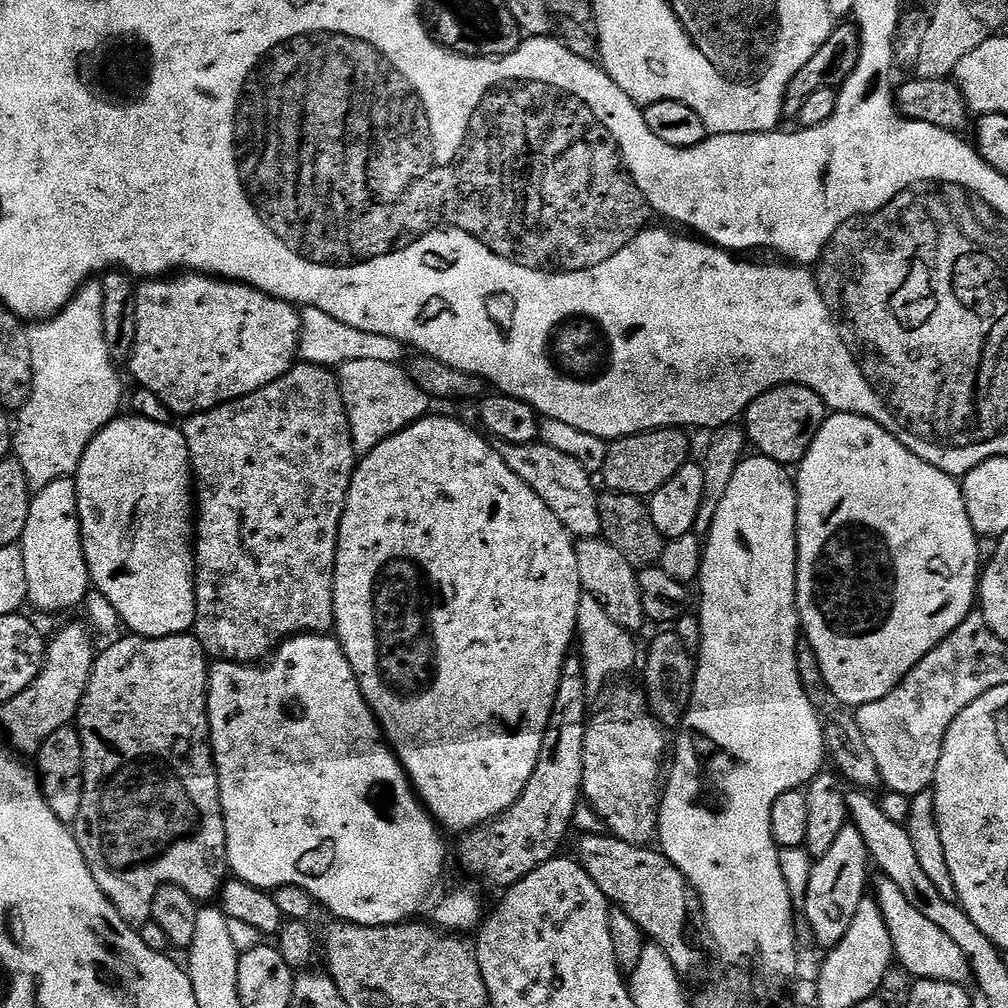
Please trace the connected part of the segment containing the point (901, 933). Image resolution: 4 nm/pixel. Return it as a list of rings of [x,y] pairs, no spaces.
[[[880,878],[874,893],[876,904],[882,910],[886,930],[890,930],[892,951],[898,964],[916,980],[941,980],[951,984],[964,984],[970,973],[966,958],[956,942],[942,929],[930,922],[920,911],[914,910],[898,886],[887,878]]]

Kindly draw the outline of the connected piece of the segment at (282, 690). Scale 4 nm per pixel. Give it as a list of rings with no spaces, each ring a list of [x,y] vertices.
[[[293,634],[276,649],[271,659],[259,666],[232,664],[228,660],[213,663],[208,673],[208,729],[212,735],[212,756],[216,760],[216,773],[220,783],[228,866],[235,879],[265,890],[278,886],[302,886],[302,890],[312,895],[321,909],[329,908],[336,915],[333,917],[337,921],[371,928],[423,918],[441,930],[453,934],[468,934],[468,931],[471,933],[481,923],[480,900],[470,889],[452,888],[448,892],[448,884],[444,881],[444,867],[448,864],[445,833],[432,819],[428,809],[421,804],[400,760],[384,739],[372,707],[366,702],[358,686],[358,678],[354,678],[354,670],[335,635]]]

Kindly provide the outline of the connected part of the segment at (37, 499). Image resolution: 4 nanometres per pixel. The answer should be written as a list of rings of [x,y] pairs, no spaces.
[[[72,478],[55,480],[33,495],[30,518],[19,547],[25,559],[27,603],[40,612],[64,612],[76,608],[90,593],[86,554],[82,546],[78,514],[78,490]]]

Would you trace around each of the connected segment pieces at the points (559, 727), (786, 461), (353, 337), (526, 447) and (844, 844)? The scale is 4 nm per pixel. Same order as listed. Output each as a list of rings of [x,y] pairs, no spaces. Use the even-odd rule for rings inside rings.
[[[569,654],[564,659],[562,674],[558,678],[558,694],[552,699],[550,722],[542,738],[542,750],[526,790],[506,811],[493,816],[486,824],[473,828],[460,844],[460,860],[472,876],[484,884],[493,884],[507,890],[526,874],[538,870],[557,855],[573,827],[576,809],[581,807],[584,791],[584,747],[590,719],[588,712],[588,683],[584,662],[579,655]]]
[[[780,384],[750,402],[742,417],[742,427],[749,445],[759,455],[785,466],[796,466],[810,450],[825,419],[826,405],[817,392],[801,384]]]
[[[300,308],[300,350],[299,359],[305,364],[317,364],[323,368],[339,370],[346,362],[390,362],[403,365],[406,345],[398,342],[398,338],[390,338],[387,334],[374,334],[367,330],[356,330],[354,326],[346,326],[338,318],[328,314],[321,308]]]
[[[543,442],[535,444],[505,444],[499,445],[498,451],[506,466],[558,514],[558,522],[573,537],[585,540],[591,536],[600,536],[602,532],[602,518],[600,517],[600,496],[592,485],[593,477],[574,458],[562,454],[562,450],[554,450]]]
[[[851,822],[842,826],[826,854],[815,857],[810,870],[810,886],[806,886],[802,915],[808,919],[808,928],[813,938],[821,944],[821,949],[838,946],[838,942],[846,936],[846,930],[850,930],[850,922],[854,922],[858,906],[866,899],[864,887],[868,884],[868,866],[870,868],[866,842]]]

